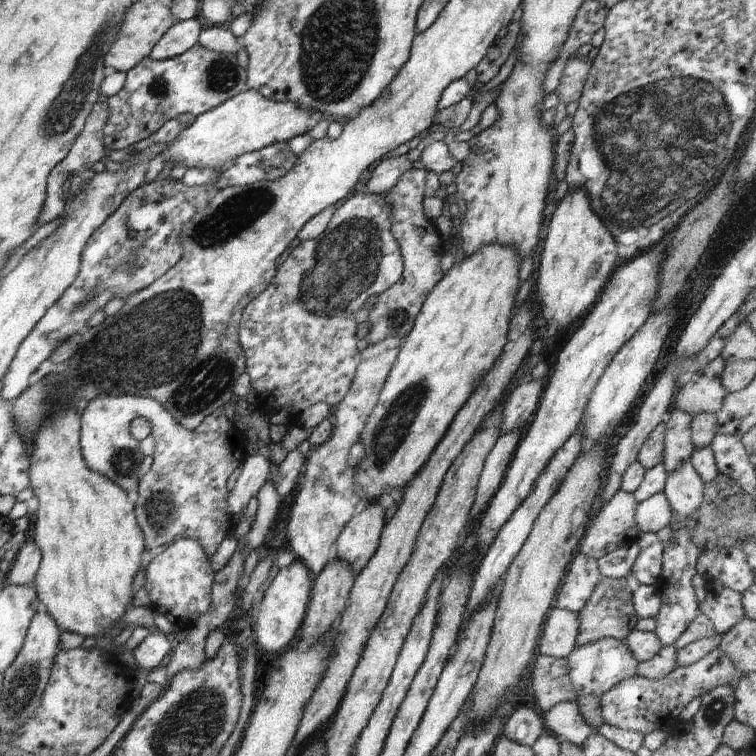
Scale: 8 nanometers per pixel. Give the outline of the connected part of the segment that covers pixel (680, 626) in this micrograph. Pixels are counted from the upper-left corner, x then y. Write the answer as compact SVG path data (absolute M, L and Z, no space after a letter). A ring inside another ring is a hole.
M682 526L675 535L665 542L663 550L663 568L661 576L655 583L656 591L662 600L653 633L658 636L663 647L674 645L688 626L701 614L693 579L697 574L696 564L702 552L699 551L689 531Z

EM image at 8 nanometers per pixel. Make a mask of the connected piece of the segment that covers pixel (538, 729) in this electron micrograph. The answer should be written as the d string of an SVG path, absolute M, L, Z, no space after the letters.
M512 706L504 720L501 736L531 748L536 740L546 732L548 732L548 729L544 720L532 708Z

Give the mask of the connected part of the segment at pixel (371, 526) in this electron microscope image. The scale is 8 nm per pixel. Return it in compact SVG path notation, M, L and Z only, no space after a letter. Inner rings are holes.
M368 502L359 509L342 529L335 542L335 556L346 562L354 576L368 564L379 544L385 511L376 502Z

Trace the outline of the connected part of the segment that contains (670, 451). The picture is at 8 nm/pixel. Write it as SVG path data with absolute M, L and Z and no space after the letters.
M673 408L672 417L666 426L664 436L663 466L668 474L677 470L684 462L690 461L695 452L691 442L691 421L693 418L679 409Z

